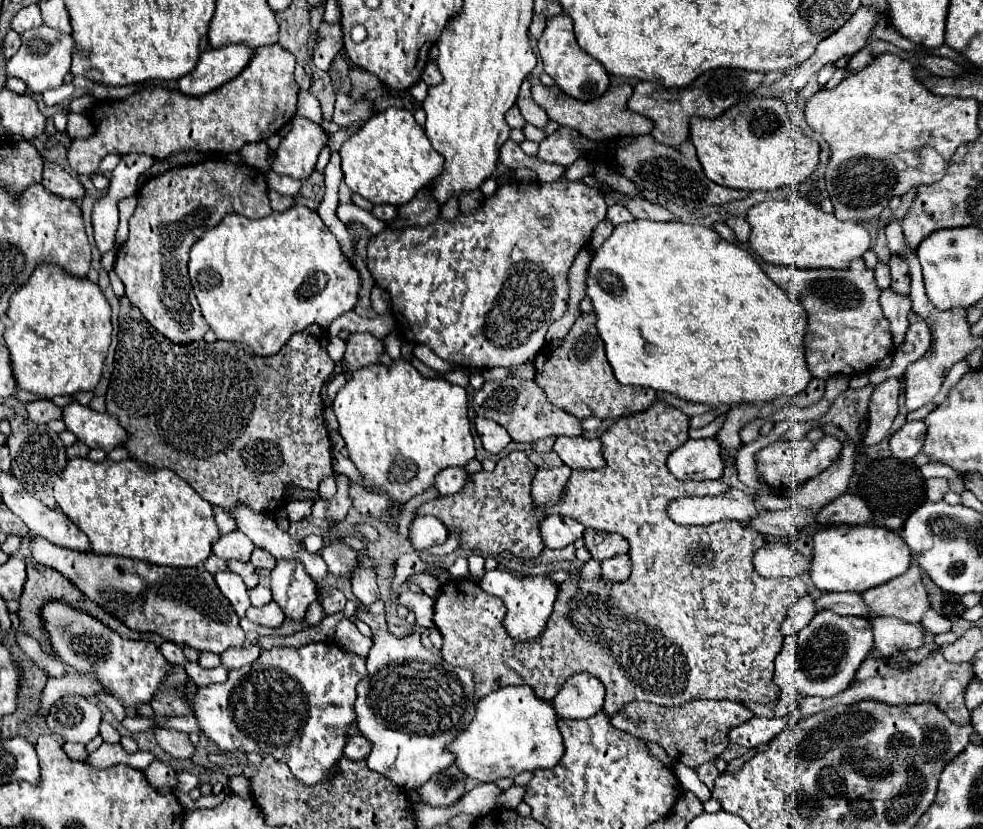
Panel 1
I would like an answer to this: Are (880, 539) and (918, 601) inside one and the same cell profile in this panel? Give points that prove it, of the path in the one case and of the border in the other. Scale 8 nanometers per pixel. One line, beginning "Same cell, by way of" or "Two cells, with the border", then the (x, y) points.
Two cells, with the border (866, 591), (873, 589), (873, 587), (880, 587), (891, 581), (891, 579), (896, 579), (899, 575), (906, 573), (909, 567), (911, 567), (914, 558)

